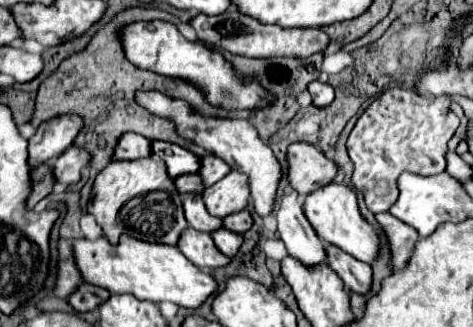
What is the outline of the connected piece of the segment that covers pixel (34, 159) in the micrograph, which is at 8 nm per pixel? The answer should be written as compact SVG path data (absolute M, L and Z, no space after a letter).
M59 115L39 125L37 133L29 139L29 167L37 163L49 163L57 159L81 129L81 117L77 115Z

